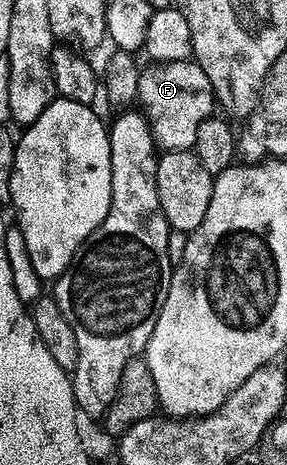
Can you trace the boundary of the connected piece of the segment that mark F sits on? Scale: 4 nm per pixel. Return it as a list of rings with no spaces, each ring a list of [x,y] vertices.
[[[193,60],[145,67],[140,76],[136,102],[148,120],[155,143],[163,151],[193,150],[200,124],[204,124],[204,120],[216,110],[212,84],[208,76],[204,76],[204,68],[200,68]]]

